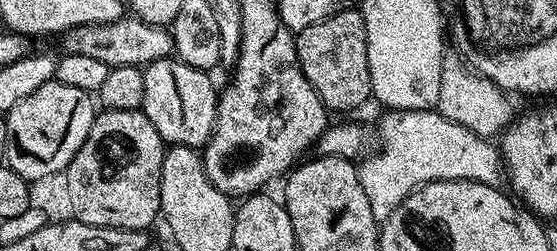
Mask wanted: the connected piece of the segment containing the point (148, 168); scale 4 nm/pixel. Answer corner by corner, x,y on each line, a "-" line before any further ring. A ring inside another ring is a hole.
102,109
93,119
91,132
83,148
71,160
63,172
67,178
68,191
71,192
74,219
92,226
106,226
116,230
150,229
153,221
161,214
161,169
167,143
155,132
155,124
147,120
145,111

